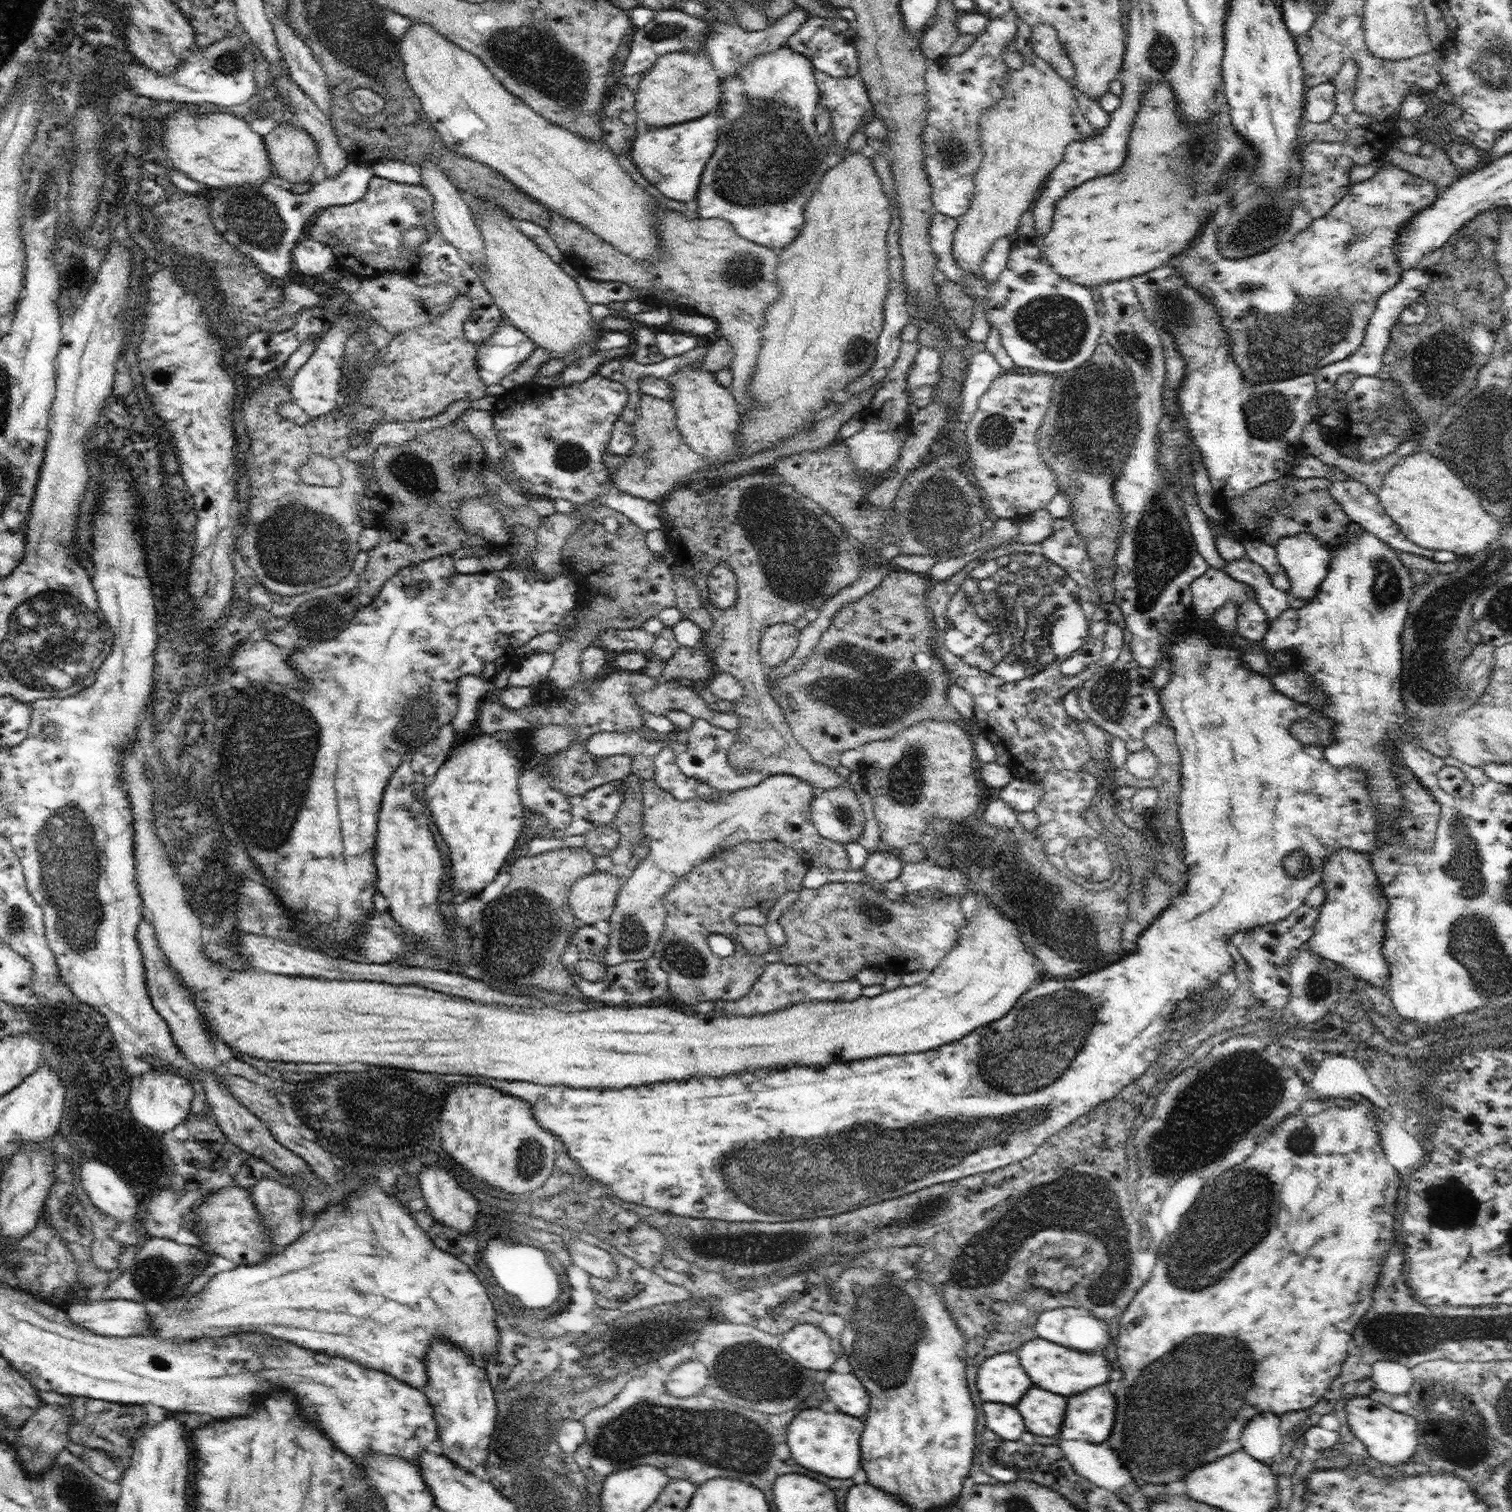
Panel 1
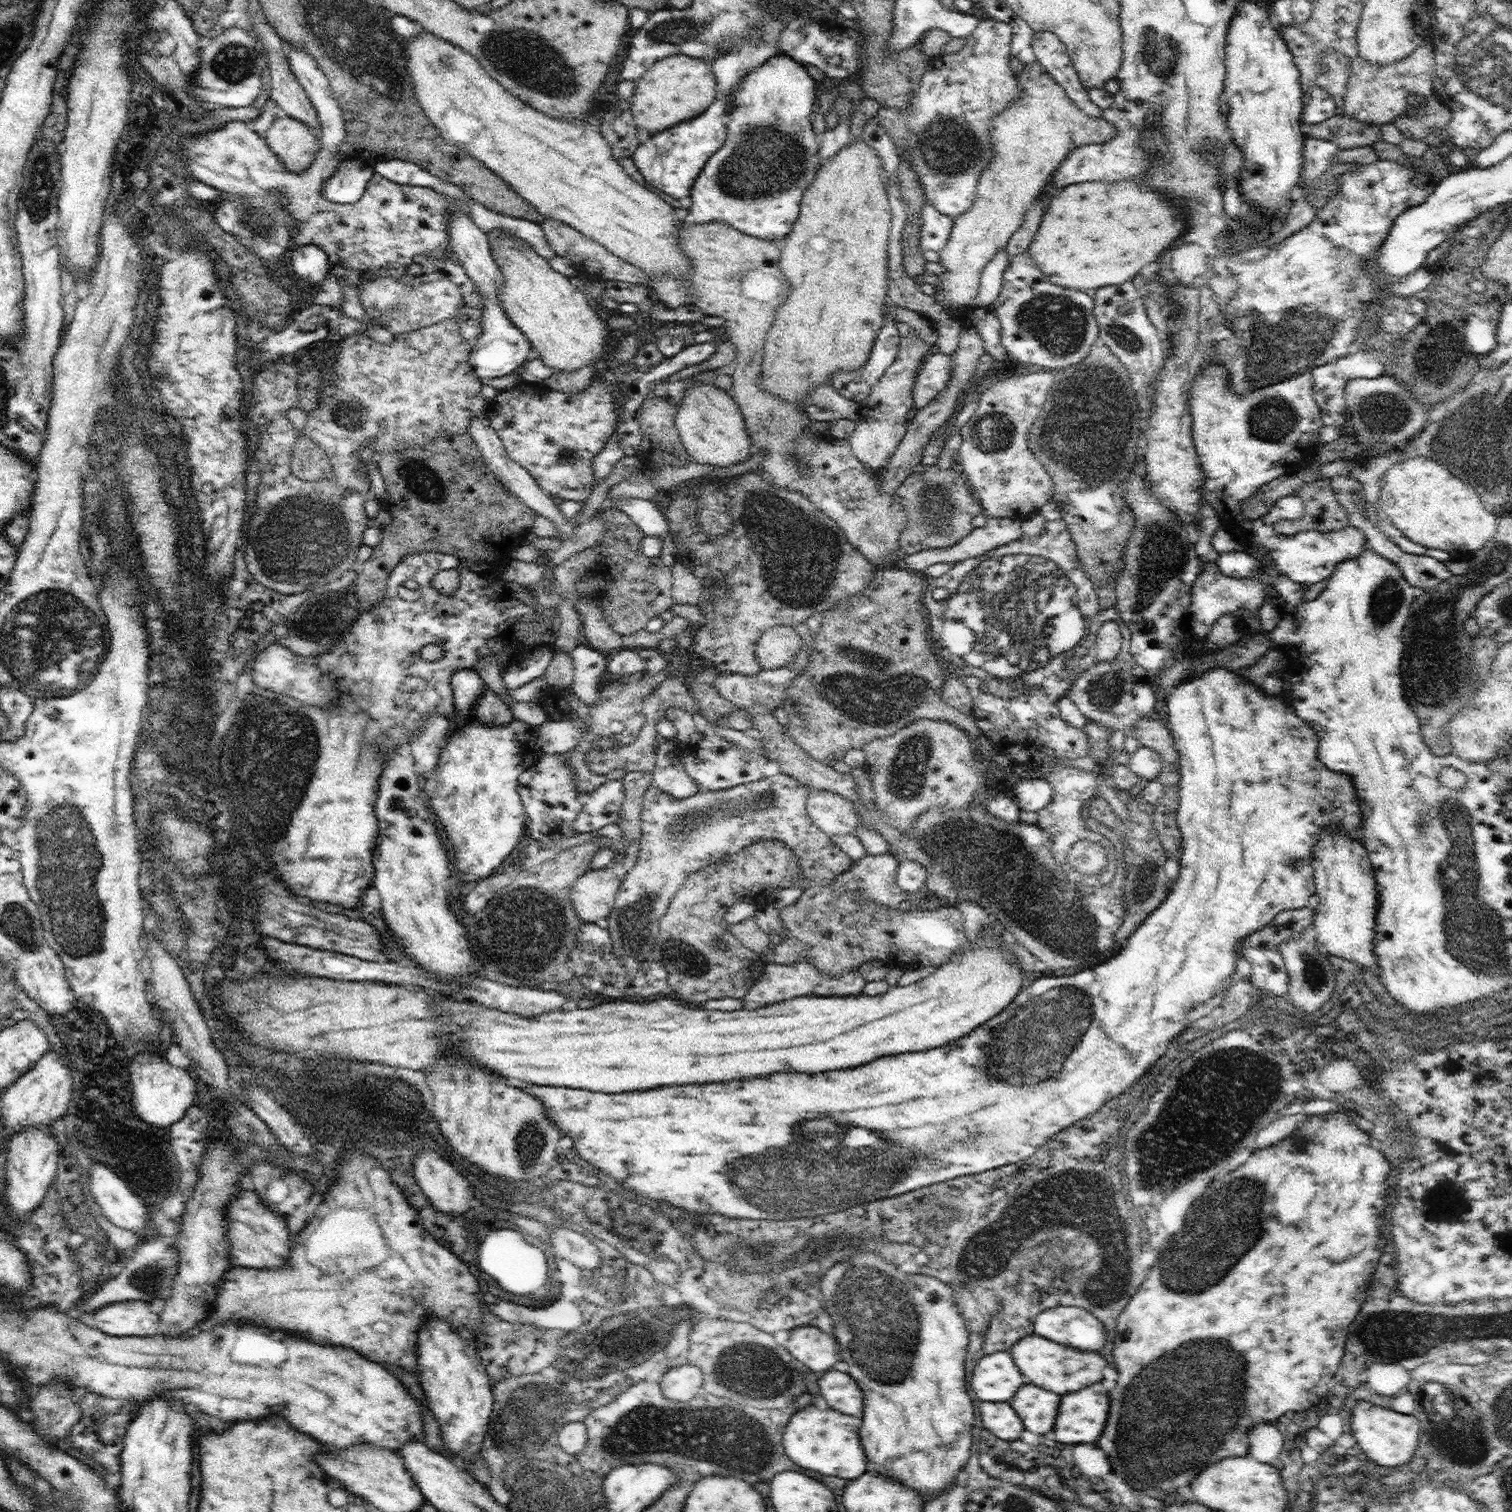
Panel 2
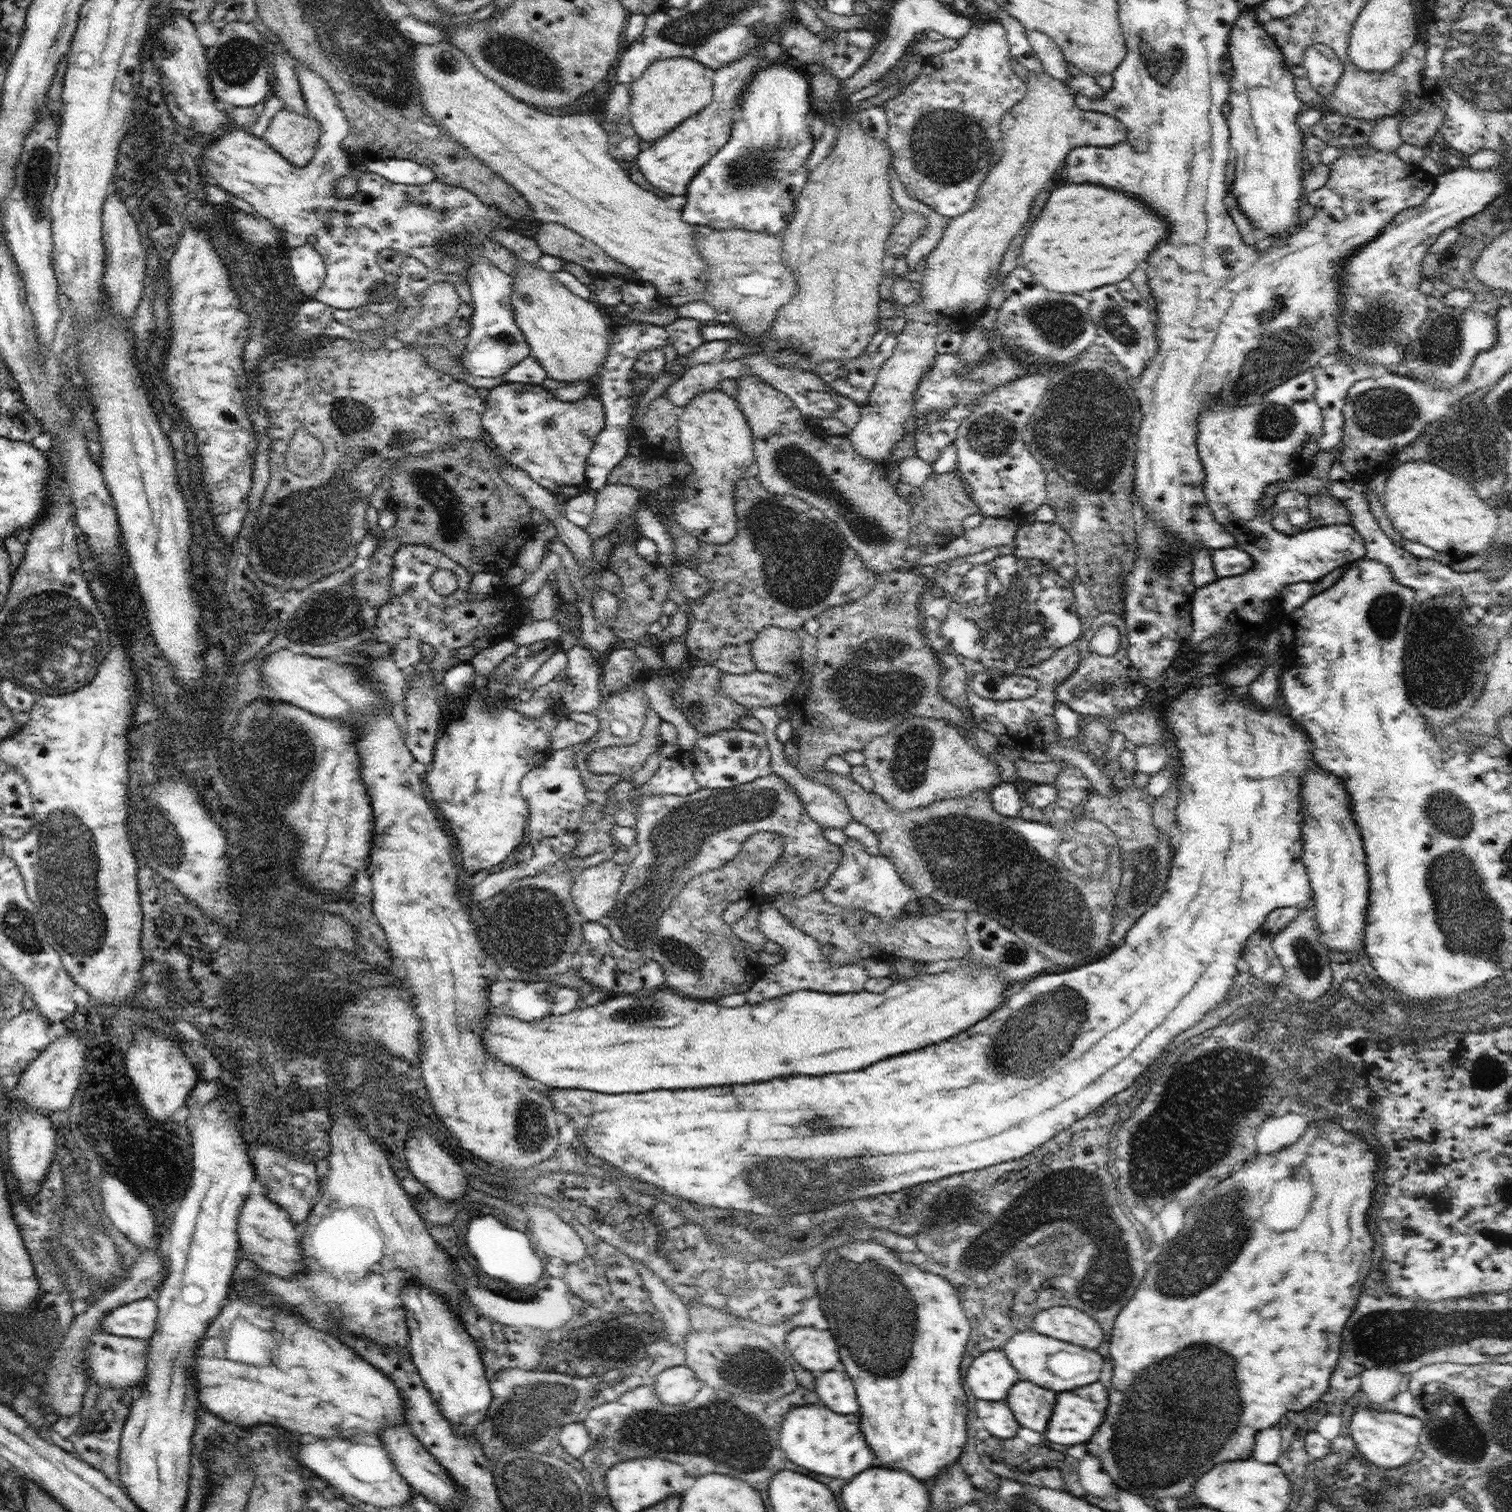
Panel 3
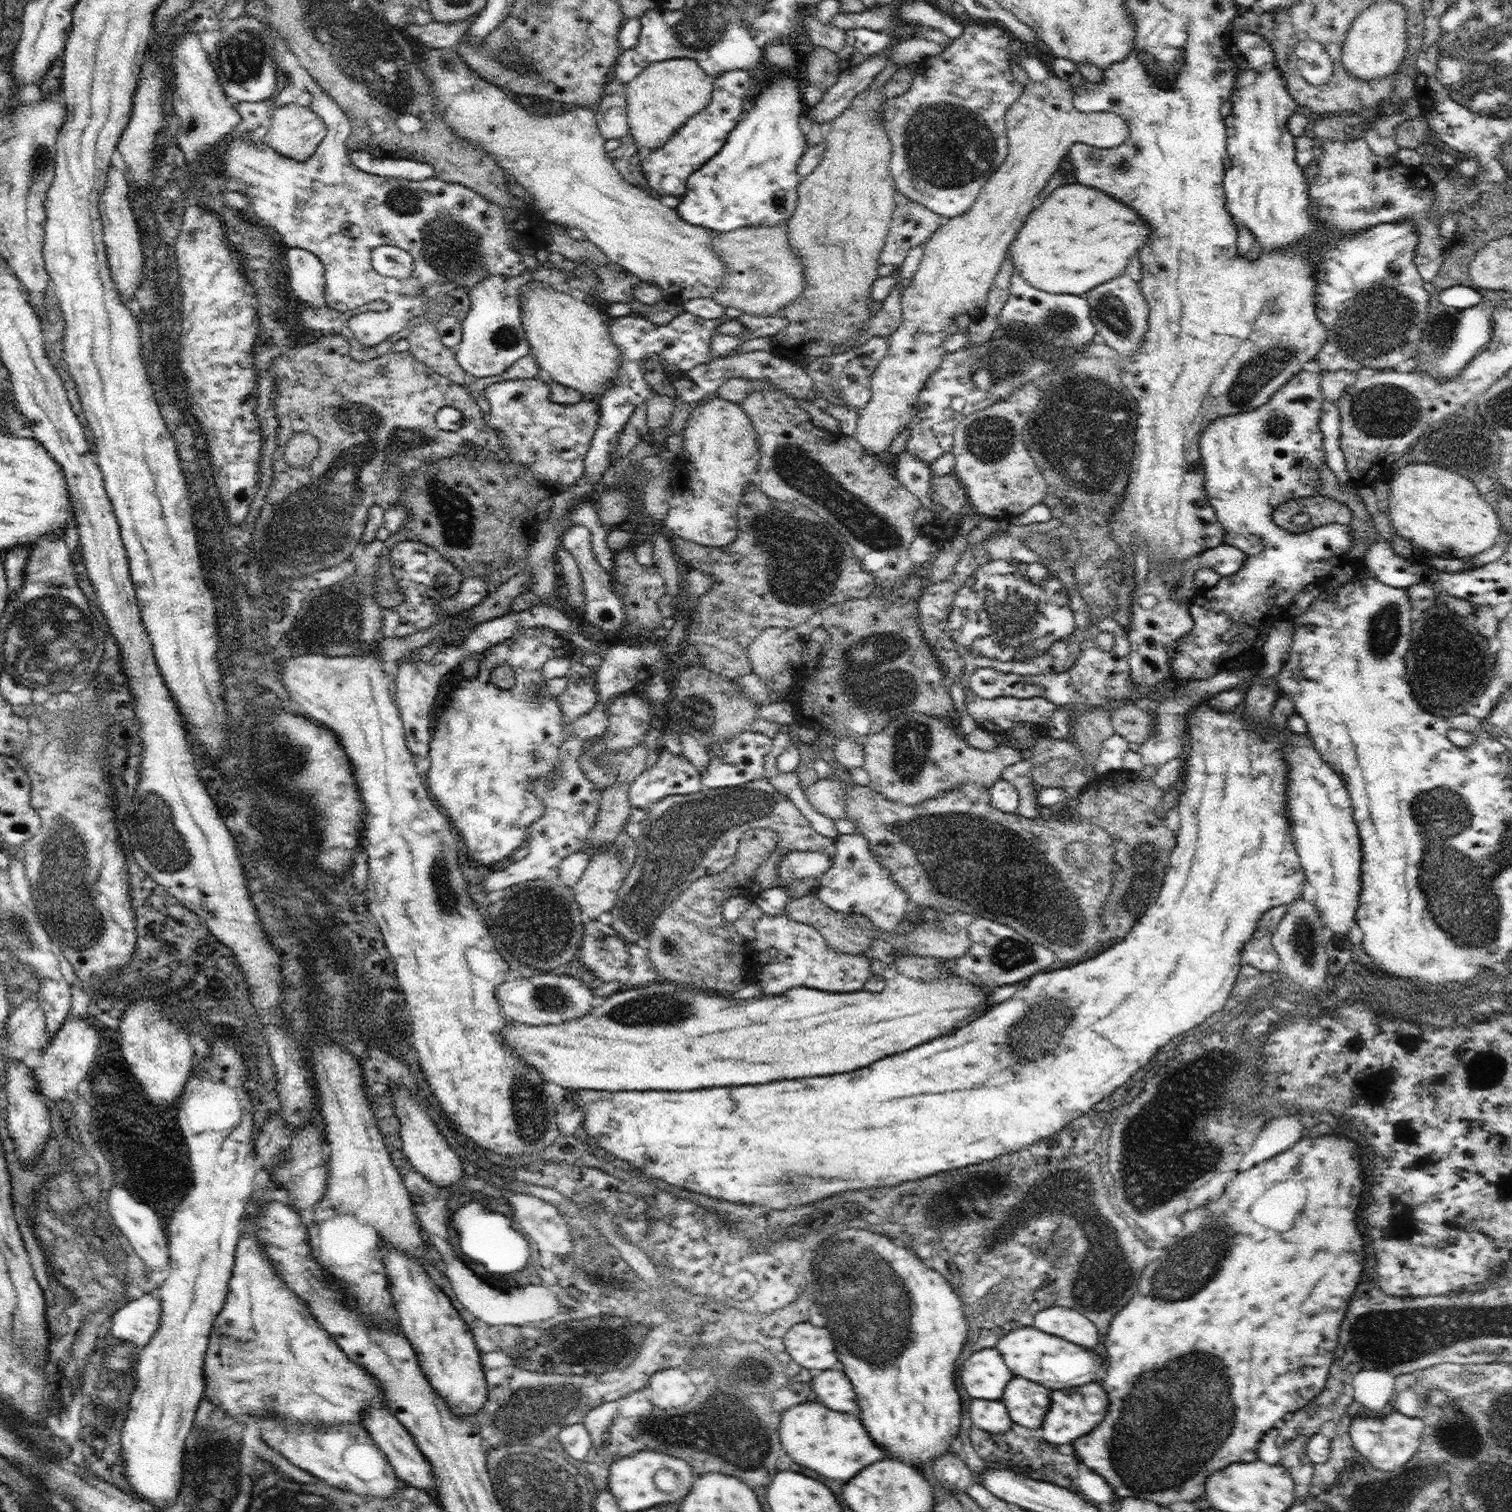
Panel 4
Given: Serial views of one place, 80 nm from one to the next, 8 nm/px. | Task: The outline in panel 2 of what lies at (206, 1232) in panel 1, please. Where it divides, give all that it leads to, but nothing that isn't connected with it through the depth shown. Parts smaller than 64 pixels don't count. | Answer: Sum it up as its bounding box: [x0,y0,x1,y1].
[225,1188,294,1269]

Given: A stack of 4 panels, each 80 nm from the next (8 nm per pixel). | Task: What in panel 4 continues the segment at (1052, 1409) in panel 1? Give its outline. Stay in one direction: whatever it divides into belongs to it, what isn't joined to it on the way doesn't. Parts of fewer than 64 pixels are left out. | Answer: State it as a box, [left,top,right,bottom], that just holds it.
[1000,1376,1051,1429]

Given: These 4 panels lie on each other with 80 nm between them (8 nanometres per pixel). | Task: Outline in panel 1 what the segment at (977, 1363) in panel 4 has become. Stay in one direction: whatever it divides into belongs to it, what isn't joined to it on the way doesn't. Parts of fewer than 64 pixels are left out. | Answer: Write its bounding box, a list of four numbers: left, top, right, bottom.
[977,1353,1032,1404]

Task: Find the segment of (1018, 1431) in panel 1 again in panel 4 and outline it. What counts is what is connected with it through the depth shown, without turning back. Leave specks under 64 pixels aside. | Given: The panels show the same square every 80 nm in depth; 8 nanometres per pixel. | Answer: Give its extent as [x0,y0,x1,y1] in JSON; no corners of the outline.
[969,1398,1013,1434]

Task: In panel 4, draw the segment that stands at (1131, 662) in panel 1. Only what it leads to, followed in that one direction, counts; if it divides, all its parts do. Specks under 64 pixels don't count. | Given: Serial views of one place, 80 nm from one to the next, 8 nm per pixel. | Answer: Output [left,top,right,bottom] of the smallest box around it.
[968,617,1136,709]

